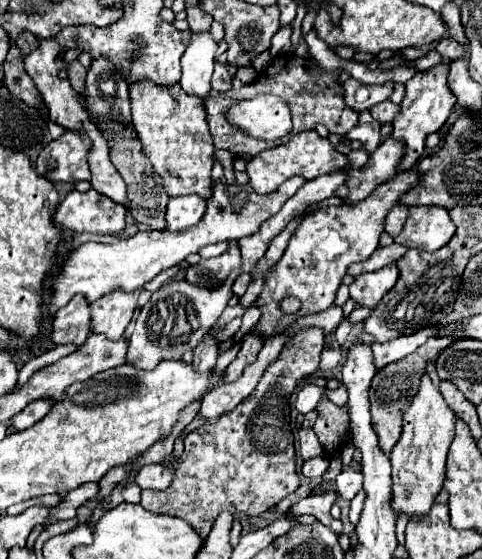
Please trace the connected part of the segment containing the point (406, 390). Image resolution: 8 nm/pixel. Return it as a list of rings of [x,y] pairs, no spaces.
[[[452,331],[452,333],[446,333],[444,337],[430,337],[422,347],[418,347],[412,355],[392,363],[392,365],[386,365],[384,369],[380,369],[376,375],[374,375],[374,381],[372,381],[372,389],[370,389],[370,405],[372,405],[372,425],[374,425],[374,431],[378,433],[378,439],[380,439],[380,447],[384,453],[390,453],[394,443],[400,439],[400,433],[402,433],[402,417],[404,417],[404,411],[410,407],[418,387],[420,387],[420,379],[422,375],[426,373],[426,365],[428,363],[434,363],[436,357],[440,355],[440,349],[446,349],[448,345],[452,345],[452,341],[458,341],[458,339],[464,339],[464,333],[460,331]]]

